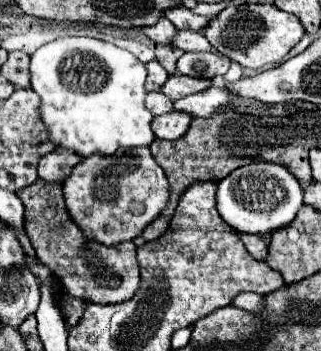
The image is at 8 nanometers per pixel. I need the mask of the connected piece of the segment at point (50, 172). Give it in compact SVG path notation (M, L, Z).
M69 150L49 152L39 160L37 174L45 182L59 182L61 184L71 174L71 170L77 162L81 162L81 158Z

